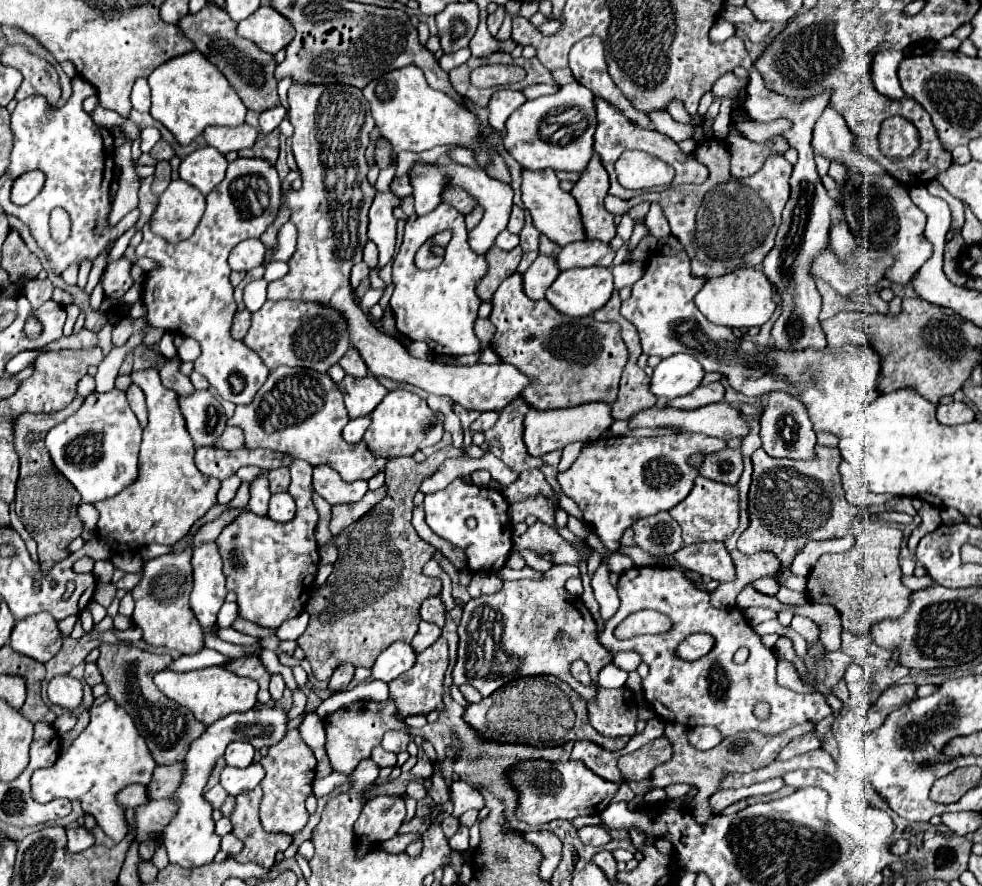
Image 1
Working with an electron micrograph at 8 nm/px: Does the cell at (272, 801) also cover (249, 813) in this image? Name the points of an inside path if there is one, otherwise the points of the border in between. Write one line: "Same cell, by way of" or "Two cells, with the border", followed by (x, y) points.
Two cells, with the border (260, 785), (260, 787), (262, 788), (262, 800), (260, 803), (260, 819), (263, 828), (267, 832), (293, 835)

